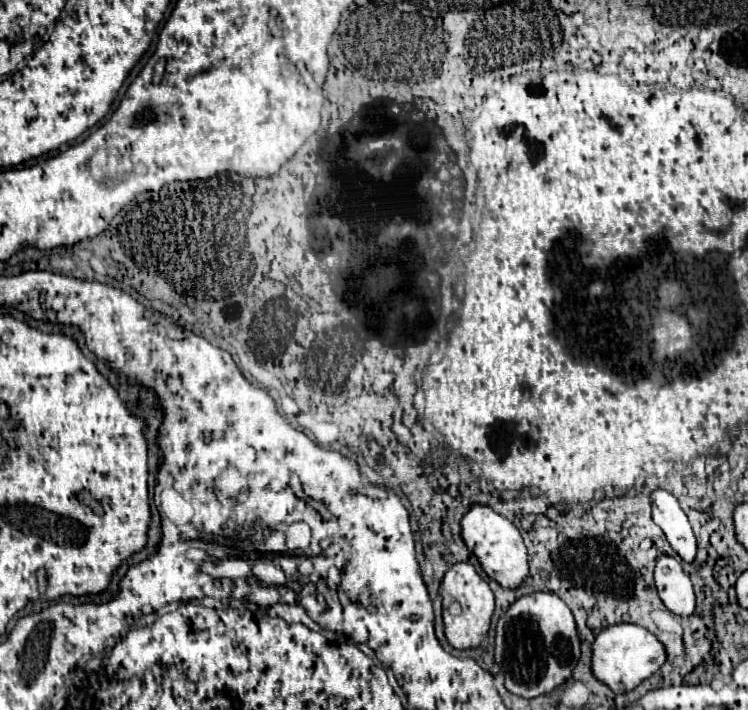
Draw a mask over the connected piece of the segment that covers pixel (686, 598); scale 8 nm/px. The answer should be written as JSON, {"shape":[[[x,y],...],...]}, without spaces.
{"shape":[[[662,556],[656,562],[654,580],[656,580],[658,594],[670,612],[682,618],[688,618],[694,614],[696,598],[694,598],[692,582],[674,558]]]}

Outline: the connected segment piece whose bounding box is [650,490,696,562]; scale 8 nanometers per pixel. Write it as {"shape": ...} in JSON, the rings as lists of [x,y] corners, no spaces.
{"shape":[[[654,490],[650,500],[652,500],[652,518],[666,534],[670,546],[684,562],[692,562],[696,556],[696,538],[678,500],[666,490]]]}

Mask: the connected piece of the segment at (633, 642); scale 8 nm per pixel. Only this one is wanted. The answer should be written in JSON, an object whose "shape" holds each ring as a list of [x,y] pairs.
{"shape":[[[614,624],[604,628],[600,636],[596,636],[596,644],[592,646],[592,670],[596,678],[612,688],[612,692],[622,694],[634,690],[642,680],[650,678],[660,666],[666,662],[664,644],[646,628],[638,624]]]}

